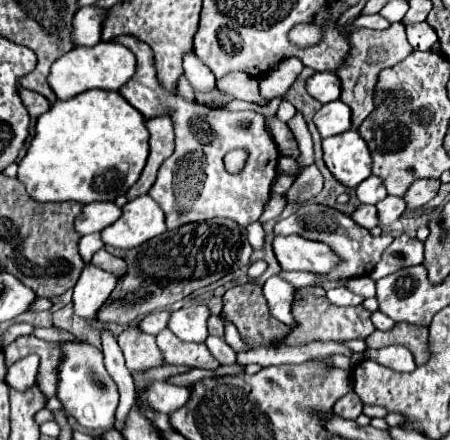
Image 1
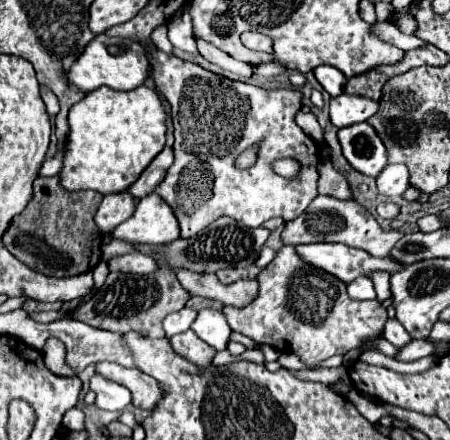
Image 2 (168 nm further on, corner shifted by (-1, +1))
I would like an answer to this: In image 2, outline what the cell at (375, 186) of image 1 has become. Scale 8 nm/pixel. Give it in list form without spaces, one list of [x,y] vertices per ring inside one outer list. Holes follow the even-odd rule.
[[[404,163],[388,165],[376,177],[376,185],[378,185],[378,191],[388,199],[396,195],[404,195],[404,191],[410,187],[410,171]]]

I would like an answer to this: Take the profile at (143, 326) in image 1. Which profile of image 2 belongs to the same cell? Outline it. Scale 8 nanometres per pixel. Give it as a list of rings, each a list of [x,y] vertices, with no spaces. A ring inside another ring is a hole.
[[[184,307],[182,311],[176,311],[174,315],[168,315],[168,317],[166,317],[166,323],[162,323],[166,335],[172,337],[172,335],[178,335],[178,333],[188,331],[188,329],[192,327],[196,315],[198,315],[198,313],[196,313],[194,309],[188,309],[188,307]]]

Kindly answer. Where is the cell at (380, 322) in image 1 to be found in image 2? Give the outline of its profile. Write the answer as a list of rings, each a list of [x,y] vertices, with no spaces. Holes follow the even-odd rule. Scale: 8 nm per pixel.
[[[388,319],[386,321],[386,325],[384,325],[384,339],[388,339],[396,347],[404,347],[404,345],[408,345],[412,341],[408,331],[396,319]]]

